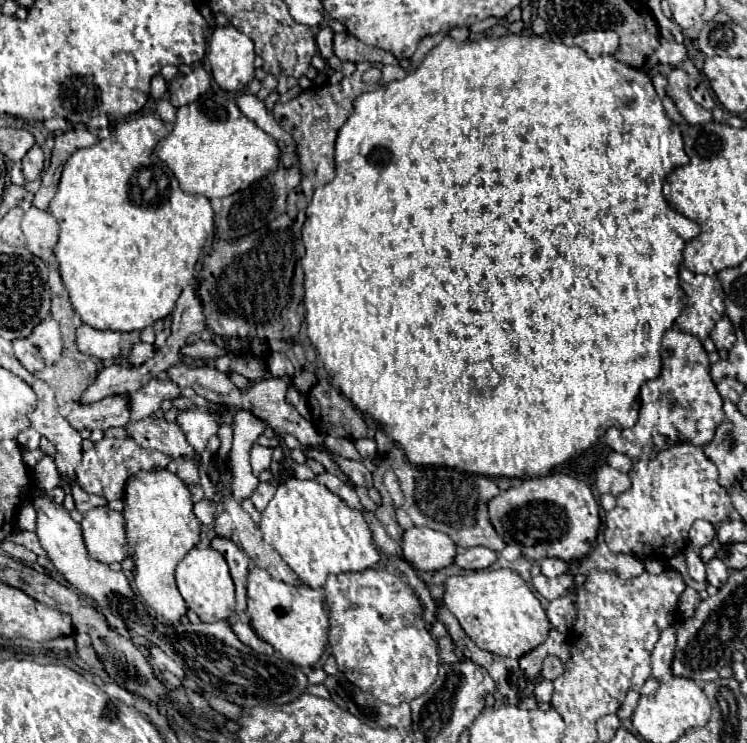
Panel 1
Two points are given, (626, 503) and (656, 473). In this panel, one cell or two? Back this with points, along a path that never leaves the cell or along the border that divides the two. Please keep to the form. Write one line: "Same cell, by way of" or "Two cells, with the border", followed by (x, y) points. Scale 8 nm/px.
Same cell, by way of (633, 502), (636, 489), (647, 476)

